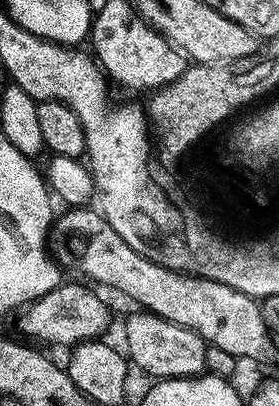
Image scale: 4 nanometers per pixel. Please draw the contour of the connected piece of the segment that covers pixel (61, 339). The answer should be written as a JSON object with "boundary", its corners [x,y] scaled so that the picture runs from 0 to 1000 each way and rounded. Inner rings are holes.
{"boundary":[[[226,692],[186,709],[186,719],[158,719],[158,729],[75,756],[57,781],[68,808],[97,823],[90,830],[140,833],[179,852],[237,852],[233,857],[262,857],[287,842],[362,835],[376,825],[366,820],[394,803],[394,764],[380,756],[376,739],[348,724],[355,717],[333,702],[305,702]]]}

